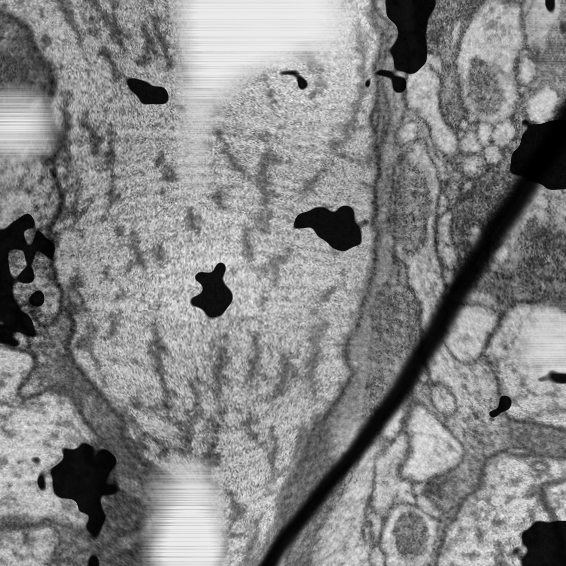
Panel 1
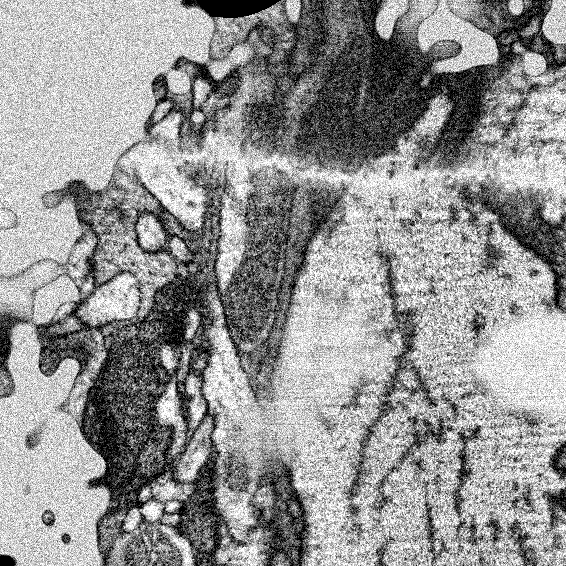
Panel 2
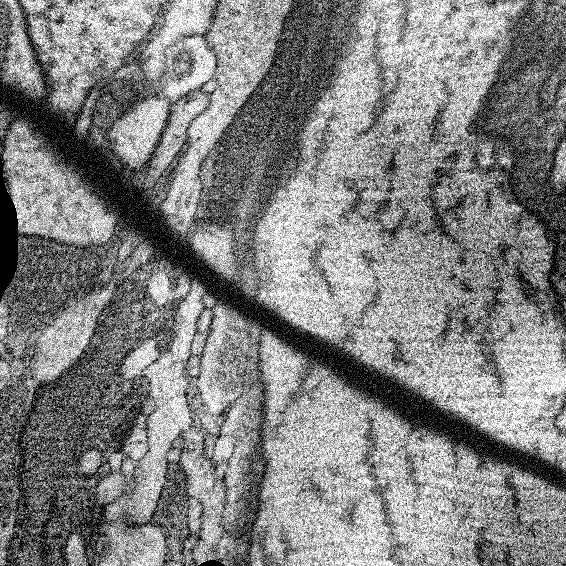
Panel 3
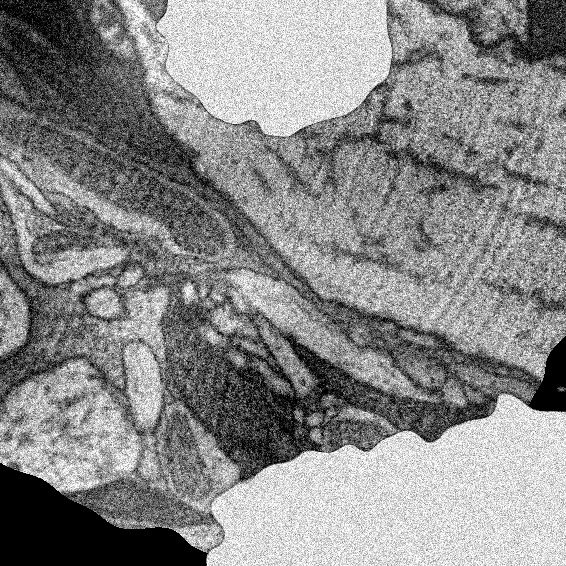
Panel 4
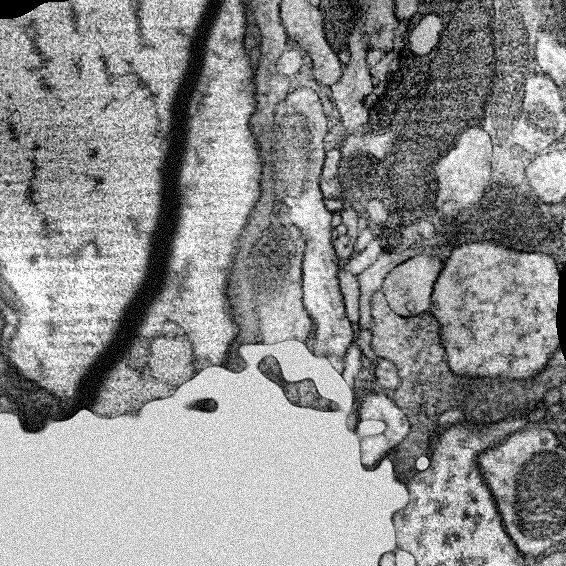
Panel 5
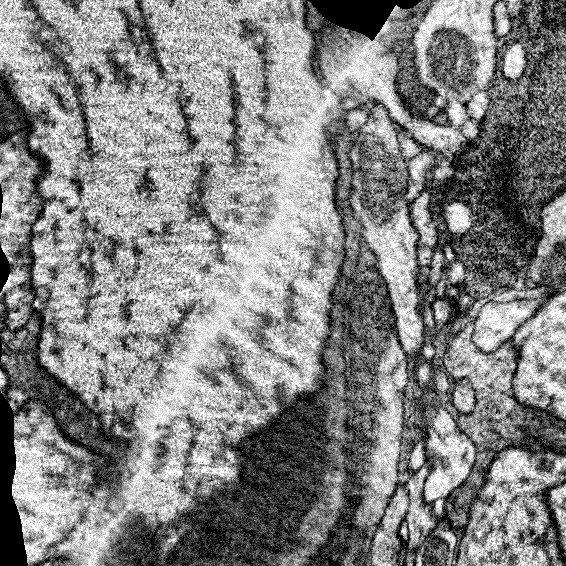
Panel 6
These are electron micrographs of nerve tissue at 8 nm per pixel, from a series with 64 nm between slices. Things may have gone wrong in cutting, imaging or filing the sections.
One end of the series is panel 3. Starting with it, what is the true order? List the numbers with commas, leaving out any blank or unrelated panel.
3, 5, 1, 6, 2, 4

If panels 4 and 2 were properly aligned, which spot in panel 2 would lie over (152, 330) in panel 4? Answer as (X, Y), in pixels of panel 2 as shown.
(151, 299)

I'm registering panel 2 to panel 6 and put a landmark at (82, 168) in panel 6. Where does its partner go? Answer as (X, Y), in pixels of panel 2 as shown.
(525, 455)

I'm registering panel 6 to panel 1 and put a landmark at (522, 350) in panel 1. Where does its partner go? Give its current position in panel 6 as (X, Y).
(549, 332)

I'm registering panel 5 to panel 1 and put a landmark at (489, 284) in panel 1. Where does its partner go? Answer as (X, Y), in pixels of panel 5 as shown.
(438, 234)

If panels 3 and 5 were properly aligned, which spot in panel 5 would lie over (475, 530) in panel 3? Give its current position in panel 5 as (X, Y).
(77, 13)

